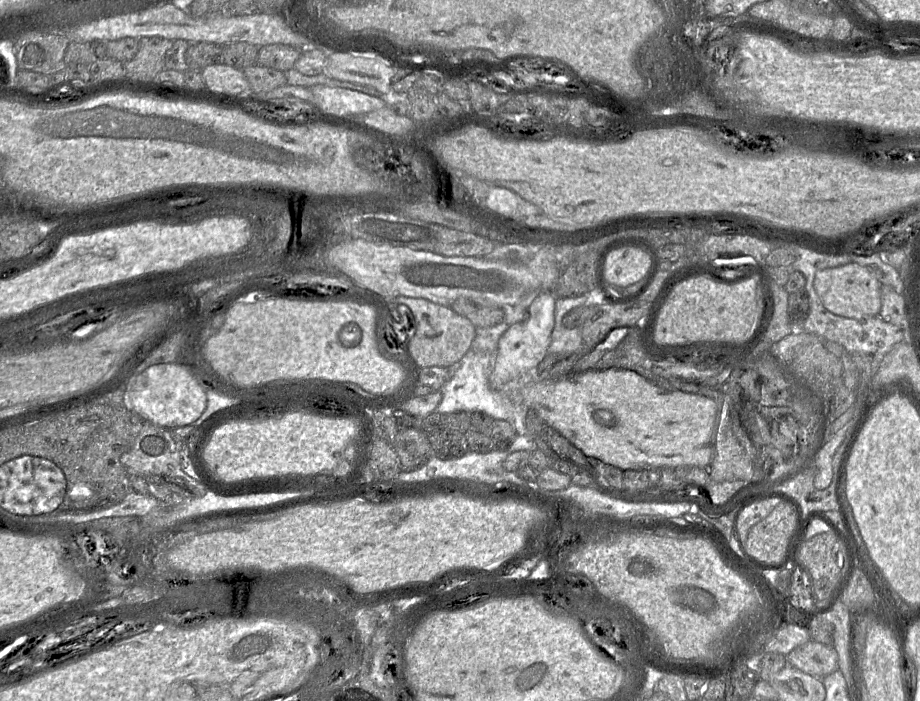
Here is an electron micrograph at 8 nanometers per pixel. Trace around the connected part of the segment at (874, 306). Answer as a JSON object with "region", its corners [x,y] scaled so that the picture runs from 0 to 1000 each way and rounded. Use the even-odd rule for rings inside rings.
{"region":[[[930,375],[898,382],[886,391],[885,412],[896,438],[903,447],[926,455],[955,449],[958,441],[958,404],[941,381]]]}

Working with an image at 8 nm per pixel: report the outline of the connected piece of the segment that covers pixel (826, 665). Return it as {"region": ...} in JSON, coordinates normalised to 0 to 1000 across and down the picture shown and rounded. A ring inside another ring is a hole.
{"region":[[[880,913],[855,934],[855,944],[874,960],[895,967],[911,954],[911,933],[905,922]]]}

